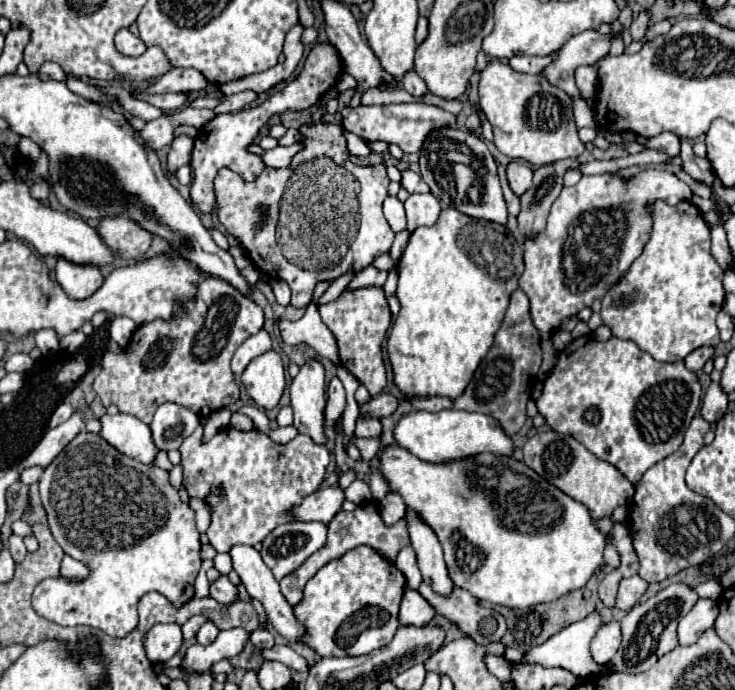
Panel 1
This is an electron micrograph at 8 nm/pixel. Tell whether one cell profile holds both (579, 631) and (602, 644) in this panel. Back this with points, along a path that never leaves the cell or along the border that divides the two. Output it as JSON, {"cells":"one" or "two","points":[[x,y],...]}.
{"cells":"two","points":[[599,667],[597,665],[597,662],[592,658],[590,646],[592,640],[594,639],[594,636],[596,635],[596,632],[603,626],[603,623]]}

